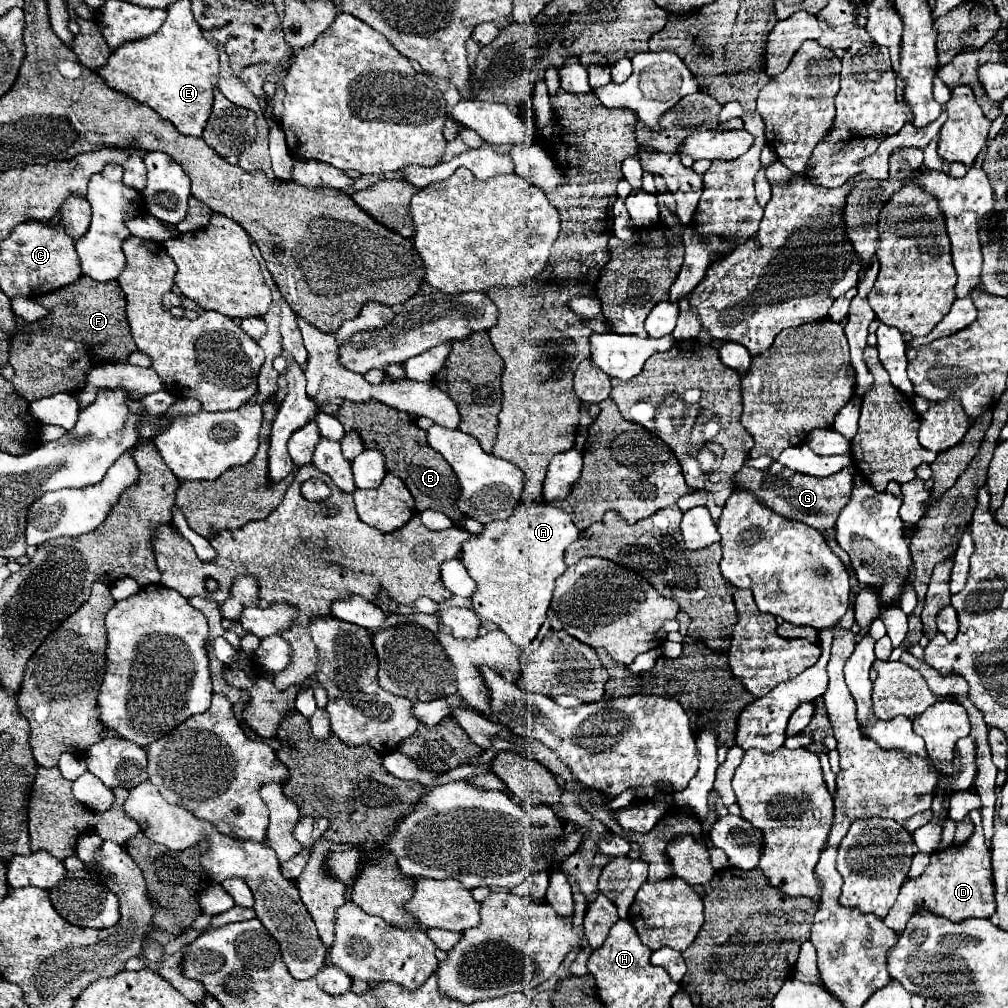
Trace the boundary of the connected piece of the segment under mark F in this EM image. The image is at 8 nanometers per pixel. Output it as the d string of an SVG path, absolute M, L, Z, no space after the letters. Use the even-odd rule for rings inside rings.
M81 275L79 281L67 287L39 295L35 303L43 305L49 313L33 323L15 317L19 333L11 339L13 349L9 357L9 363L15 369L13 387L29 403L55 393L77 395L85 387L93 367L109 361L125 363L127 357L137 351L125 317L125 293L115 279L99 283ZM23 331L27 331L29 341L23 339Z

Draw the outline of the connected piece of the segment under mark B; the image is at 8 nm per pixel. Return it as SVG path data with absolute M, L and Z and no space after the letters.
M343 401L335 417L343 423L345 431L357 429L363 437L365 447L377 447L383 449L387 457L387 469L393 475L399 475L407 489L411 491L415 499L417 511L425 509L435 509L445 513L451 521L459 523L465 515L457 507L457 499L461 495L459 481L455 479L455 473L451 471L451 465L443 461L431 445L427 445L427 433L415 425L415 421L397 409L391 409L389 405L383 405L381 401L367 401L367 403L353 403L353 401Z

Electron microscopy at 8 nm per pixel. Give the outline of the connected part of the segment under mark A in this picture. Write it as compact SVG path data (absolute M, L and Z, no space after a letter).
M521 503L509 519L493 521L485 525L485 531L475 535L471 541L463 545L461 561L467 567L467 573L475 579L477 591L473 593L473 611L487 621L493 621L499 625L499 629L509 635L509 639L519 647L525 649L529 641L533 641L539 633L541 623L547 617L547 609L551 603L555 579L567 569L563 563L563 553L567 545L579 539L579 529L571 521L569 513L565 513L559 507L547 505L547 503Z

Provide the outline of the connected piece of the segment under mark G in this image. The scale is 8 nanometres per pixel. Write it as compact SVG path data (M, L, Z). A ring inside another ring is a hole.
M773 461L767 469L753 469L749 465L743 465L735 473L735 491L747 491L773 513L789 521L801 521L823 533L827 529L833 529L839 509L847 503L847 497L851 495L851 477L853 467L841 469L839 473L833 473L829 477L813 477L793 473L779 461Z

